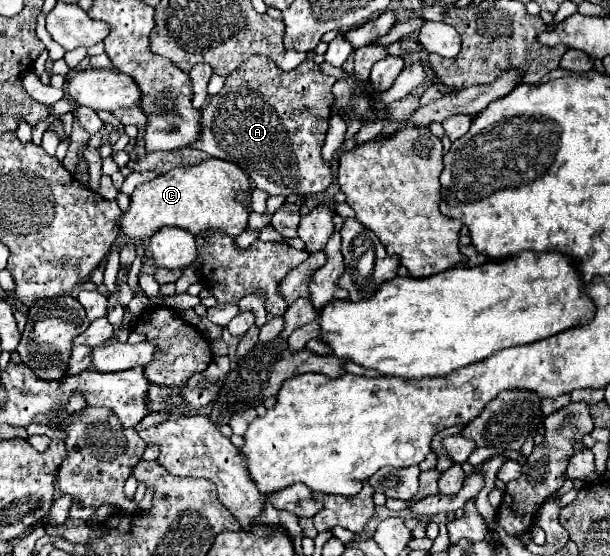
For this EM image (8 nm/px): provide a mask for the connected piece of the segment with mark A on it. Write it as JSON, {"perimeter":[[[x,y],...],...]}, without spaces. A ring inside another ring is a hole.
{"perimeter":[[[250,55],[248,61],[240,63],[240,67],[226,77],[222,91],[212,97],[208,107],[202,109],[202,137],[192,143],[192,147],[206,151],[216,159],[238,163],[238,167],[248,173],[250,183],[268,195],[288,197],[322,193],[332,181],[330,167],[324,165],[320,149],[328,129],[332,107],[330,87],[334,81],[334,77],[322,75],[314,61],[304,61],[292,71],[282,71],[266,55]]]}

